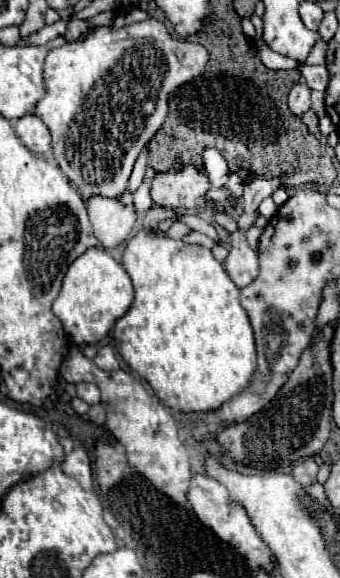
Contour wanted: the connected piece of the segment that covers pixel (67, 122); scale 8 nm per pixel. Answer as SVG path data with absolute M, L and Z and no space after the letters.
M139 23L119 31L113 31L109 27L97 27L97 31L85 33L83 37L85 41L65 43L63 47L51 49L47 53L47 95L37 103L35 115L49 127L53 157L67 181L79 189L83 201L95 195L121 199L139 151L165 121L167 101L171 99L171 93L175 93L179 85L197 77L205 69L209 55L205 51L205 61L197 63L195 57L187 59L179 57L171 49L159 49L153 37L143 35Z

